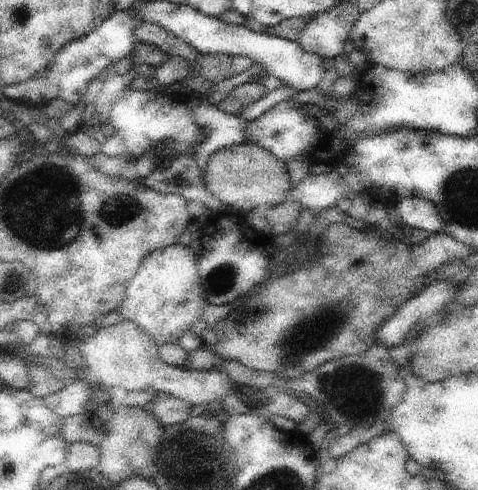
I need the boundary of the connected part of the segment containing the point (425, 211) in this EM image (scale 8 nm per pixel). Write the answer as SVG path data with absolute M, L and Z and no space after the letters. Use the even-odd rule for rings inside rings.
M405 197L400 200L394 210L400 213L404 223L413 228L434 233L439 233L445 228L441 212L437 210L437 206L431 200Z

